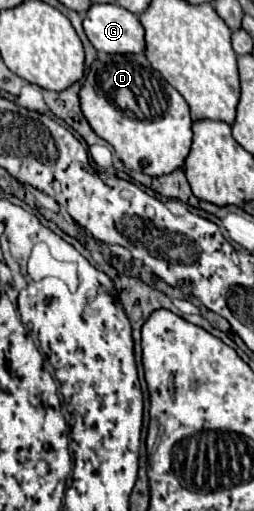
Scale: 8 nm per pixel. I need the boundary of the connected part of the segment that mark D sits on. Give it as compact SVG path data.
M97 52L81 84L79 100L89 126L115 148L127 168L147 176L161 176L183 166L191 146L189 106L149 64L145 54Z

